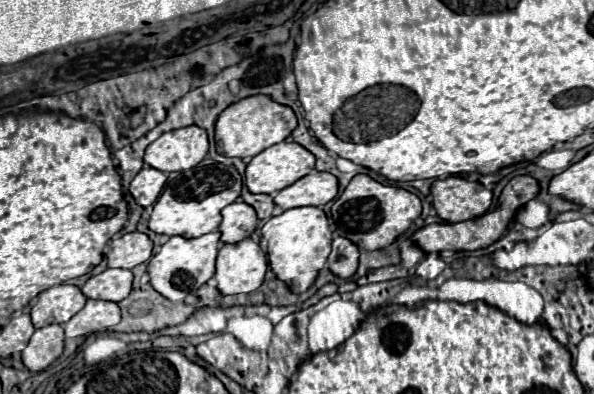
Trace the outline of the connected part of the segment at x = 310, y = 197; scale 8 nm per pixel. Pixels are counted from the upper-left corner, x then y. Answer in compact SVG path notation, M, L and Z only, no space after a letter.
M312 169L306 177L278 191L274 195L274 203L284 211L292 207L304 207L304 205L322 207L328 201L332 201L336 193L338 193L338 179L332 173Z

